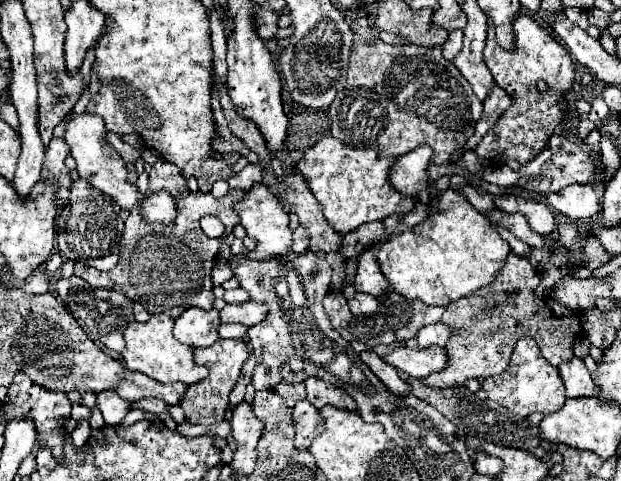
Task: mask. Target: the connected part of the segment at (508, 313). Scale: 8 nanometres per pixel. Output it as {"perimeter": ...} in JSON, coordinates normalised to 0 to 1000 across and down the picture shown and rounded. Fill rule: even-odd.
{"perimeter":[[[820,528],[813,553],[807,557],[807,565],[800,570],[800,586],[768,603],[758,615],[749,615],[742,624],[729,624],[717,649],[710,669],[723,678],[726,686],[726,703],[717,719],[720,736],[723,736],[723,757],[713,773],[704,773],[697,782],[681,786],[684,798],[697,802],[697,807],[720,807],[736,798],[746,798],[752,786],[784,786],[784,782],[797,782],[807,778],[816,761],[820,761],[820,744],[826,736],[826,723],[833,715],[833,707],[852,699],[865,711],[865,719],[871,723],[874,744],[890,757],[900,761],[910,748],[923,744],[923,715],[936,703],[936,661],[929,644],[916,644],[913,636],[907,636],[900,624],[894,624],[890,615],[865,615],[862,599],[868,595],[868,561],[862,561],[855,553],[855,545],[842,532],[833,528]]]}

